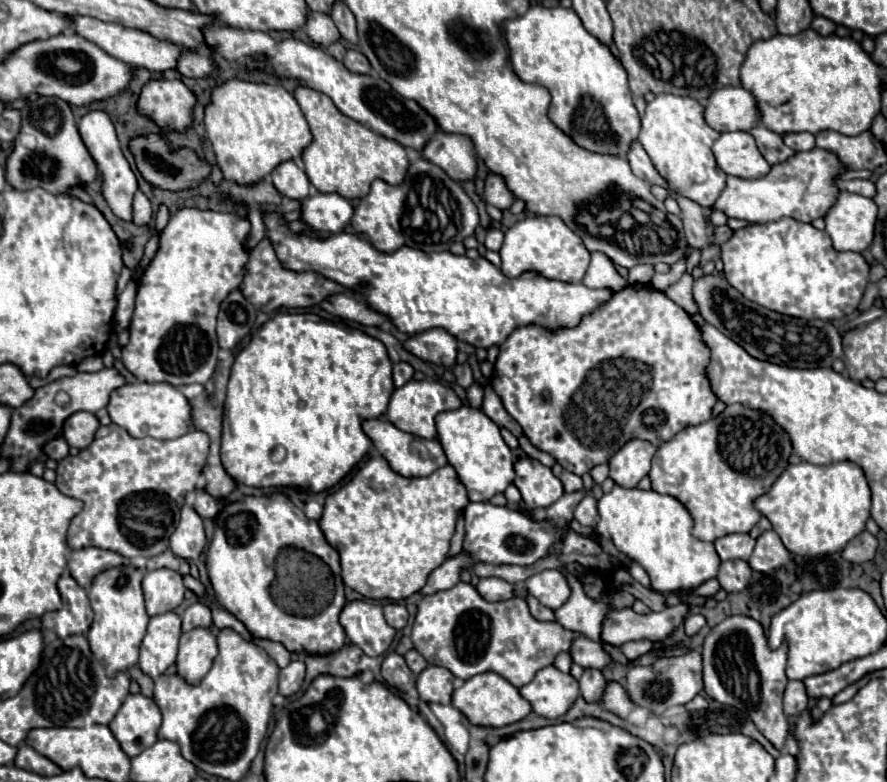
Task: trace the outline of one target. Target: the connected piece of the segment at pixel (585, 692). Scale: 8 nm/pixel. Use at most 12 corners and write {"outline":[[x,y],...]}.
{"outline":[[586,669],[580,683],[588,703],[600,703],[606,683],[602,671]]}

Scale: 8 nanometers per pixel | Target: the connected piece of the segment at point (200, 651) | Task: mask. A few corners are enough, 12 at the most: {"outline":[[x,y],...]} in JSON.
{"outline":[[212,627],[182,633],[178,675],[198,683],[218,655]]}

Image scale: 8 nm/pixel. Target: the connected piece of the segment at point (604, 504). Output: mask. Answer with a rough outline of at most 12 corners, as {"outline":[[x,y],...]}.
{"outline":[[614,485],[596,529],[652,591],[716,577],[714,545],[672,495]]}

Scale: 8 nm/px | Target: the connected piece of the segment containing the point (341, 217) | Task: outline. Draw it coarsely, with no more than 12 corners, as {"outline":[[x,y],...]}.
{"outline":[[338,193],[302,201],[302,221],[336,235],[350,225],[354,207]]}

